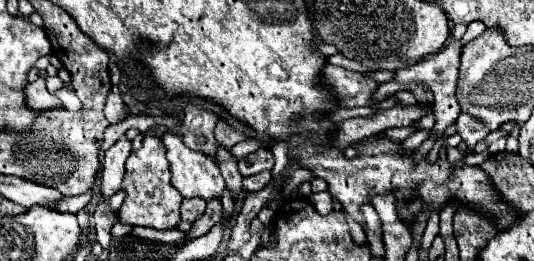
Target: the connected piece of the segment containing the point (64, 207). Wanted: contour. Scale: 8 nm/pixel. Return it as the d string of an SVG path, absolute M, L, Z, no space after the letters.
M87 192L87 194L81 194L81 196L63 198L63 200L59 200L59 202L57 202L55 210L59 210L59 212L73 212L73 214L75 214L75 212L79 212L85 204L89 204L91 196L93 196L93 192Z

